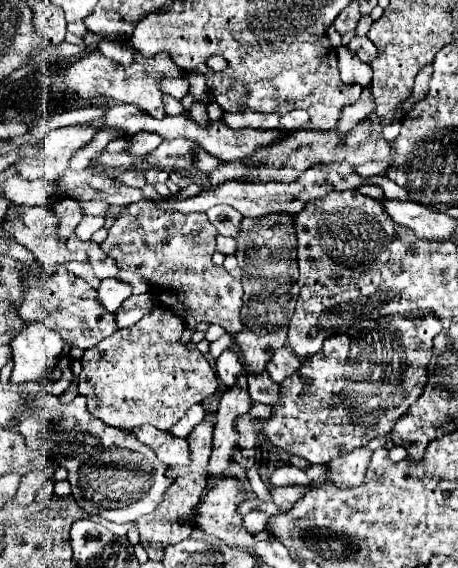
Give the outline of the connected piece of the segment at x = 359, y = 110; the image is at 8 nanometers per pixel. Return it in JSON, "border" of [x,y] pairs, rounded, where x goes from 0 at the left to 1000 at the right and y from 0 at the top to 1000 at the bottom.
{"border":[[[808,148],[790,158],[790,169],[777,183],[760,187],[760,197],[769,204],[769,215],[786,215],[795,211],[808,197],[821,194],[821,180],[817,180],[817,169],[812,169],[812,158],[808,158]]]}

